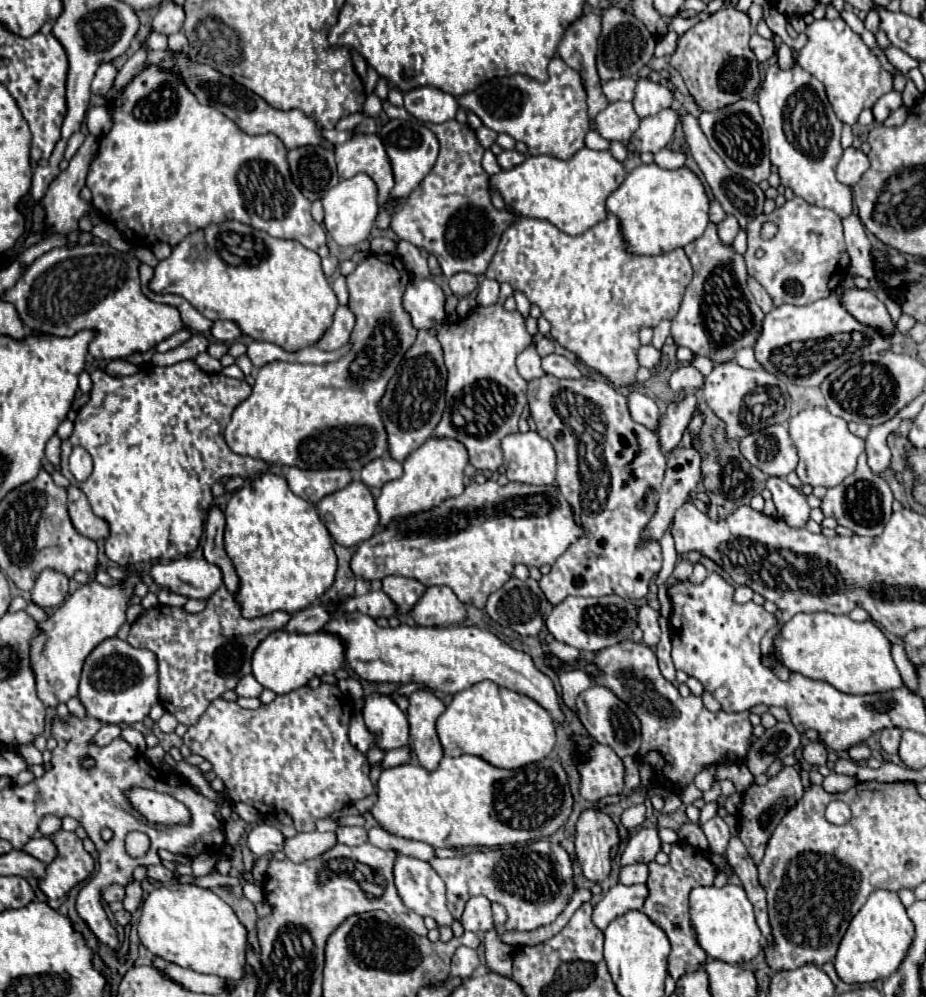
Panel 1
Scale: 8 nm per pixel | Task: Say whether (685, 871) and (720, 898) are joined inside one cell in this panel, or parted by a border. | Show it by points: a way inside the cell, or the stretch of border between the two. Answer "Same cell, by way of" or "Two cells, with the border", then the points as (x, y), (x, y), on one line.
Two cells, with the border (708, 957), (706, 951), (698, 945), (696, 932), (690, 923), (689, 896), (695, 888), (713, 886)

